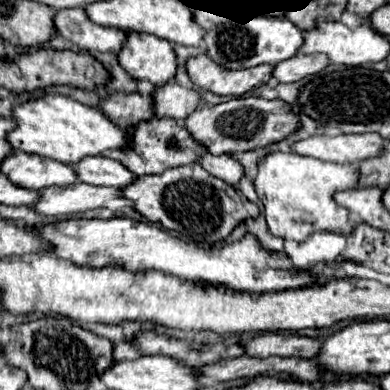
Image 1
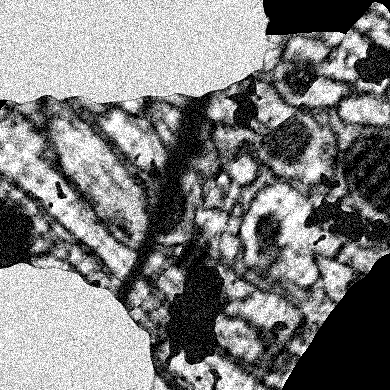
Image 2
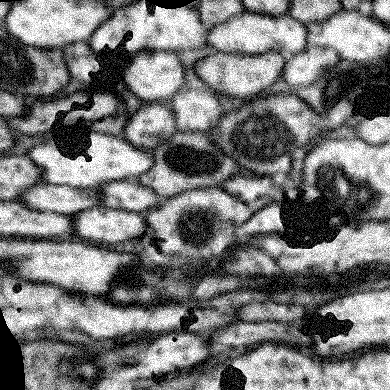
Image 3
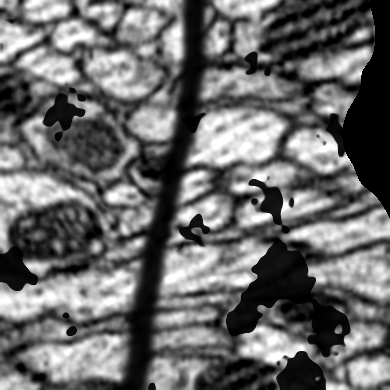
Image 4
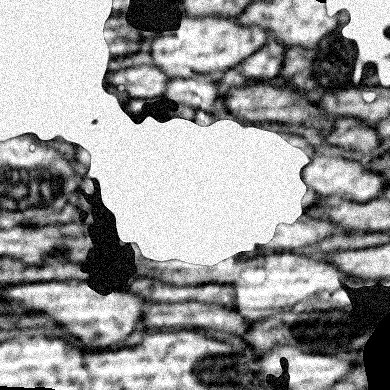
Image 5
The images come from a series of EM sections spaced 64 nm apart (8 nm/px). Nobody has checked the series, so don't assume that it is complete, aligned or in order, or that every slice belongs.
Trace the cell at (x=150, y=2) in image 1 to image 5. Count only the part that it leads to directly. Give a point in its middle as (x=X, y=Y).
(x=209, y=47)

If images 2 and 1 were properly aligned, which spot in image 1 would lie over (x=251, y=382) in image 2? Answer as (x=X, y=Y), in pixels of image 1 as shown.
(x=383, y=323)

